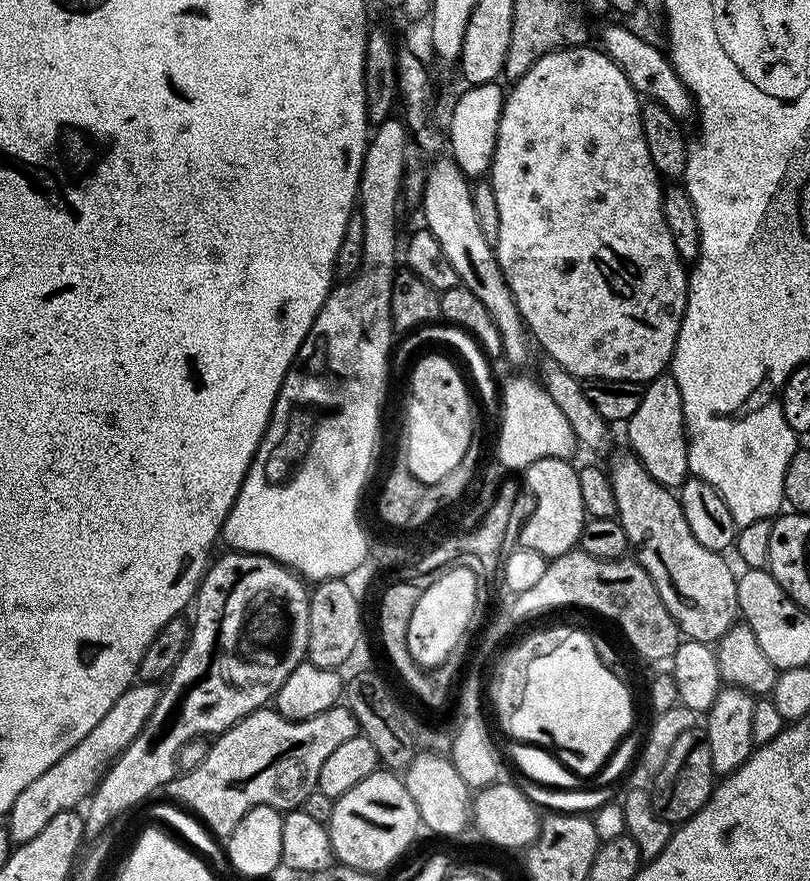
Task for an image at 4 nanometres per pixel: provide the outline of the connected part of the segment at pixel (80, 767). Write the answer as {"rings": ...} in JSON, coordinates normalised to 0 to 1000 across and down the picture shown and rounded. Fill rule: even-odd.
{"rings":[[[173,774],[157,781],[146,797],[141,797],[136,806],[131,806],[131,815],[126,815],[126,820],[121,820],[121,824],[116,824],[116,829],[111,829],[111,833],[106,833],[106,838],[101,838],[96,847],[91,847],[78,860],[67,865],[67,869],[62,869],[57,879],[47,879],[47,883],[42,883],[42,888],[37,888],[37,892],[32,892],[32,897],[27,897],[22,906],[17,906],[17,915],[7,927],[11,955],[20,960],[37,956],[37,951],[42,951],[42,947],[47,947],[47,942],[52,942],[52,938],[62,933],[62,928],[99,915],[94,913],[102,914],[122,892],[138,864],[173,832],[196,791],[198,781],[188,774]]]}

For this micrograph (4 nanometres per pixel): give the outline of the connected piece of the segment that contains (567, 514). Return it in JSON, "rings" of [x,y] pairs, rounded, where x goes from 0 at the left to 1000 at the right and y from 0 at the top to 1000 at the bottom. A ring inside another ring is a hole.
{"rings":[[[669,520],[653,527],[649,532],[652,539],[652,554],[657,557],[657,563],[662,566],[662,573],[657,577],[657,582],[652,586],[652,591],[642,599],[641,621],[653,622],[674,633],[685,633],[707,625],[715,619],[719,597],[723,589],[723,582],[719,574],[719,556],[714,553],[714,535],[710,530],[701,528],[700,521]]]}

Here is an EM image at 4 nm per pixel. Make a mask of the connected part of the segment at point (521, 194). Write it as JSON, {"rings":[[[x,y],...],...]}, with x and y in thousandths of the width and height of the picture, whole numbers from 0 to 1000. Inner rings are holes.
{"rings":[[[702,52],[691,54],[688,59],[674,61],[669,66],[664,66],[664,70],[659,70],[659,75],[654,75],[654,79],[649,79],[649,84],[644,84],[644,89],[631,96],[632,101],[630,99],[626,101],[620,134],[615,138],[615,157],[612,158],[612,169],[610,170],[610,179],[605,192],[605,203],[610,211],[610,226],[615,228],[615,270],[610,274],[610,285],[615,302],[620,302],[620,311],[635,334],[635,343],[640,343],[640,352],[644,356],[656,385],[660,389],[663,386],[673,395],[670,398],[675,403],[681,404],[694,417],[704,420],[704,425],[709,425],[712,429],[720,429],[721,431],[777,431],[784,436],[795,436],[810,427],[821,426],[822,419],[828,414],[830,403],[835,396],[837,375],[842,370],[842,361],[849,342],[849,309],[847,308],[846,296],[841,295],[837,284],[832,284],[832,270],[827,270],[827,261],[822,261],[822,247],[817,243],[817,229],[815,228],[817,201],[810,194],[807,184],[802,184],[802,170],[798,170],[798,152],[793,152],[793,134],[790,133],[791,110],[780,100],[773,84],[768,84],[764,75],[740,53],[731,53]]]}

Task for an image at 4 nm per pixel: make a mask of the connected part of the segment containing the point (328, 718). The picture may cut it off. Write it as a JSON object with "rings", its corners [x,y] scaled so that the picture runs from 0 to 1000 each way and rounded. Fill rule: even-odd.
{"rings":[[[327,801],[299,815],[286,826],[273,831],[258,843],[257,855],[244,869],[232,875],[223,875],[204,890],[200,899],[211,911],[226,915],[233,923],[241,924],[249,932],[258,946],[267,951],[280,951],[286,948],[289,938],[314,915],[344,917],[347,923],[369,918],[375,907],[391,898],[393,879],[398,879],[398,868],[402,860],[432,838],[442,833],[440,816],[428,801],[416,801],[388,810],[388,815],[377,817],[356,817],[340,802]]]}

